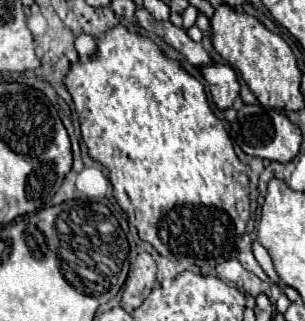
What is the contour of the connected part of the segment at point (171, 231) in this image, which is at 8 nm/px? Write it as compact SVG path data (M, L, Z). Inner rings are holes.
M117 26L117 28L109 30L109 34L105 34L105 38L99 38L97 50L99 52L95 58L79 60L77 64L71 66L67 80L65 80L65 86L75 102L79 122L81 122L81 136L83 136L83 142L87 144L89 156L93 160L101 162L109 170L109 180L113 184L115 200L129 214L129 218L133 218L133 224L139 232L139 238L149 242L161 256L167 258L167 254L171 254L171 256L175 256L175 260L189 258L195 266L207 264L209 268L215 268L217 264L229 260L231 256L225 256L225 254L235 252L241 236L245 234L245 226L249 222L249 212L251 212L249 210L249 178L247 178L247 170L245 170L243 162L235 154L233 142L228 133L225 132L223 122L209 108L203 84L199 80L195 80L191 74L187 74L175 60L165 58L155 42L151 42L149 38L143 38L139 34L131 34L123 26Z

